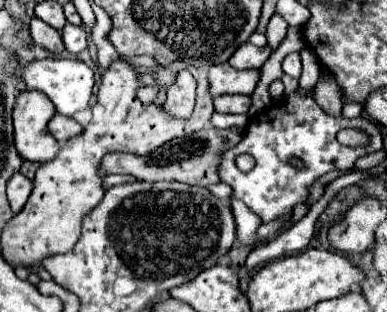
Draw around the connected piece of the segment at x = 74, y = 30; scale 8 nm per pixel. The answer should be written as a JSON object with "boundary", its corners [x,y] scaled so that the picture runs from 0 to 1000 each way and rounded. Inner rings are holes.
{"boundary":[[[173,74],[173,80],[163,87],[158,112],[163,112],[168,157],[173,157],[178,170],[204,170],[204,163],[214,163],[214,157],[225,151],[225,99],[220,99],[220,87],[209,87],[209,80],[183,80],[183,74]]]}

